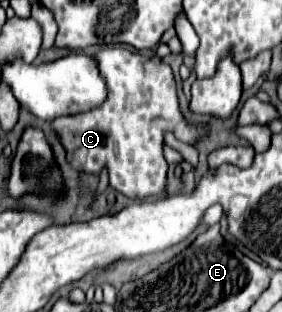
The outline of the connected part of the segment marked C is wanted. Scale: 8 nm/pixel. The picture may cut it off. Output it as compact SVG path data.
M119 43L102 45L92 57L106 81L106 101L90 111L54 119L50 125L52 133L60 137L72 167L88 173L100 173L106 167L110 185L130 199L158 195L166 187L168 171L168 163L162 155L164 131L174 131L180 141L190 145L196 143L202 131L186 125L178 109L172 69L158 57L148 59L131 46Z

